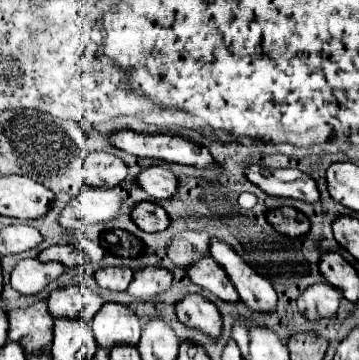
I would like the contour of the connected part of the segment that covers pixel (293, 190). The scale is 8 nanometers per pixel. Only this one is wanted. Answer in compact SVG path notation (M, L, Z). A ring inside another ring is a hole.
M258 163L246 167L246 179L276 197L292 197L306 203L314 203L320 193L316 189L316 181L298 171L298 169L266 169Z

